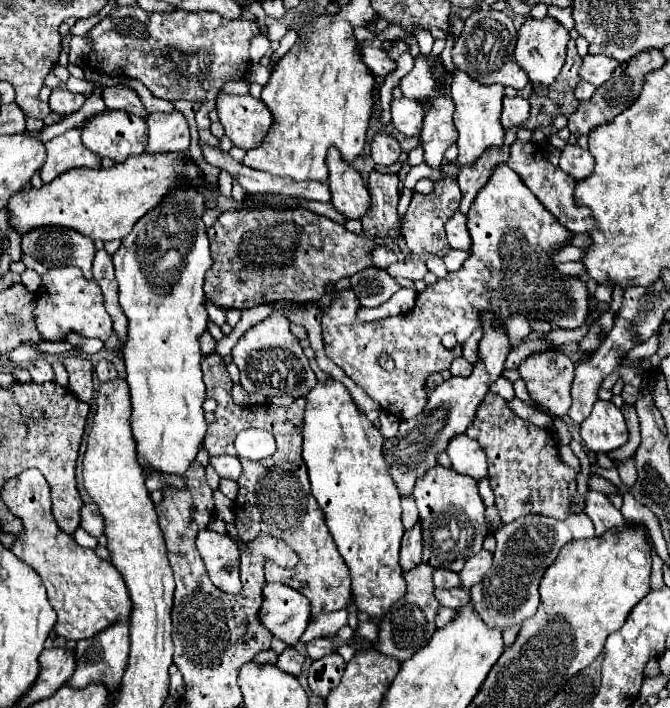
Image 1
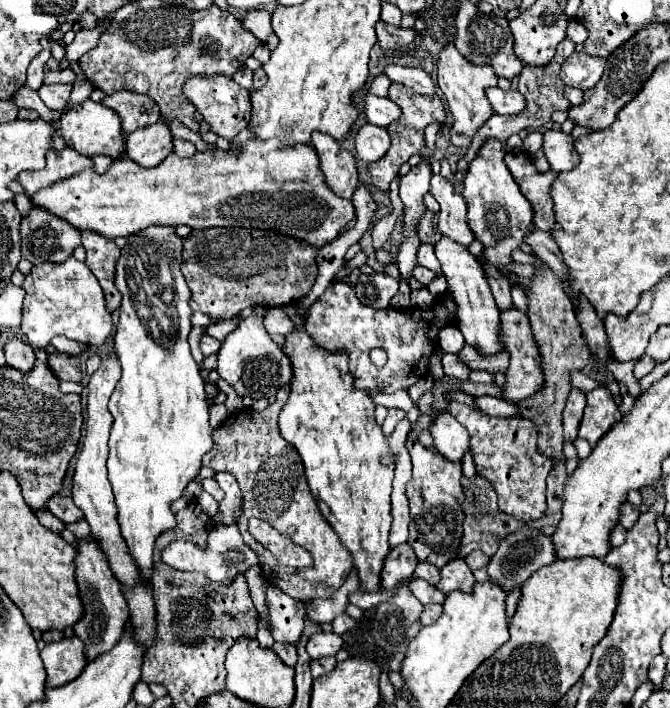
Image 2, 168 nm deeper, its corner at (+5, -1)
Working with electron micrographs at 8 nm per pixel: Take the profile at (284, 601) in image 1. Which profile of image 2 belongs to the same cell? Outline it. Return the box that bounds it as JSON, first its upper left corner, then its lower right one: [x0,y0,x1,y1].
[265,586,307,644]

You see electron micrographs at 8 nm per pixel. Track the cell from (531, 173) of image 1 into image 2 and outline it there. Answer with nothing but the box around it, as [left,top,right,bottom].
[505,152,557,230]

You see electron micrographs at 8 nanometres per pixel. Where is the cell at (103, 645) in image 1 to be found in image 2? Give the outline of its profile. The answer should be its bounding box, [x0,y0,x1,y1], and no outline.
[73,540,129,662]

